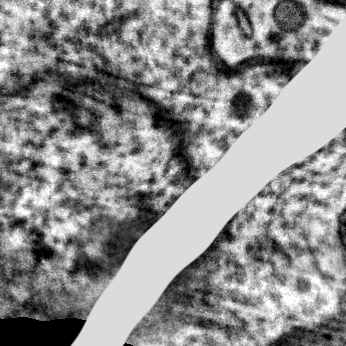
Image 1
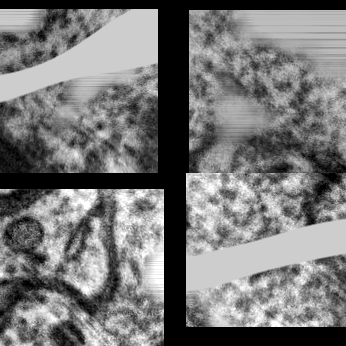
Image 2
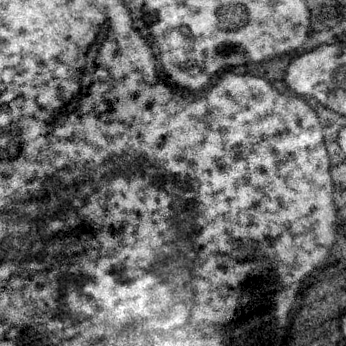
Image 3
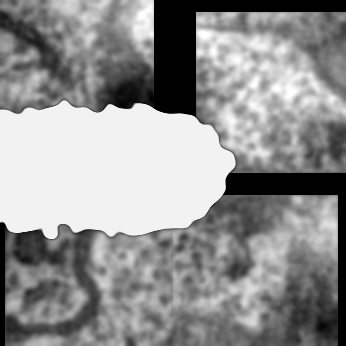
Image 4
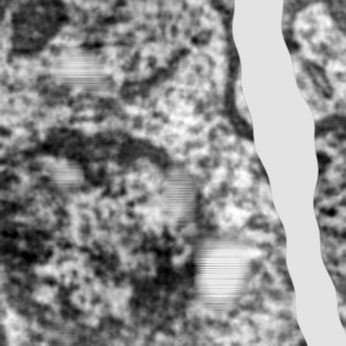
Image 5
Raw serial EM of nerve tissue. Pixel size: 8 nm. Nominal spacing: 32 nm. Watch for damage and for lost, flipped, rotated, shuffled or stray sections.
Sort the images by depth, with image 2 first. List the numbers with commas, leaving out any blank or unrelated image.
2, 1, 5, 4, 3

